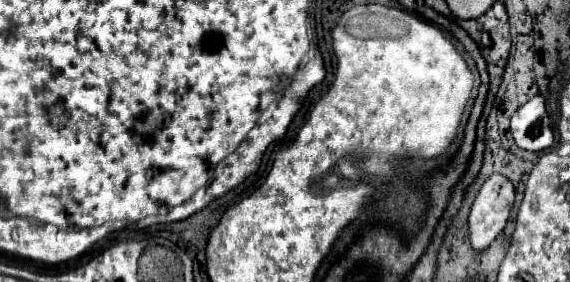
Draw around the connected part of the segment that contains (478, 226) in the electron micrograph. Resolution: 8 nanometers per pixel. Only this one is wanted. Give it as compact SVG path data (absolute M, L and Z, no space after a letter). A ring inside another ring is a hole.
M491 174L483 182L469 214L469 240L475 252L487 248L505 228L513 200L515 188L507 176Z

